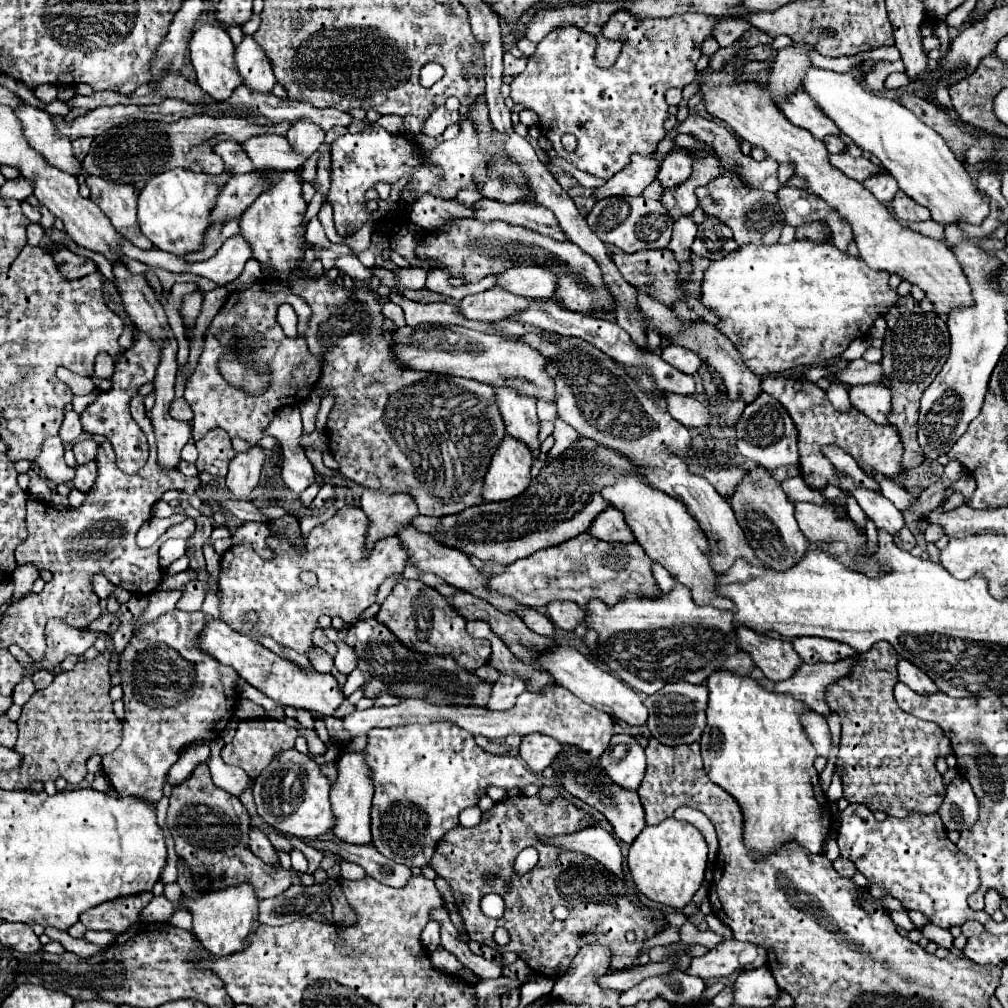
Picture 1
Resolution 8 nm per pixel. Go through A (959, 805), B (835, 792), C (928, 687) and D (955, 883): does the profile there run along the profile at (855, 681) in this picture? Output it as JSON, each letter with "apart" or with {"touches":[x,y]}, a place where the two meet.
{"A":{"touches":[942,800]},"B":{"touches":[843,785]},"C":{"touches":[897,670]},"D":{"touches":[914,813]}}

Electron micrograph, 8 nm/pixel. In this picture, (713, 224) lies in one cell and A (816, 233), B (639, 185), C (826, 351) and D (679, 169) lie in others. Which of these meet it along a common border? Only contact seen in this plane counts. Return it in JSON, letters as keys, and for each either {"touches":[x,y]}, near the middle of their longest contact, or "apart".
{"A":"apart","B":"apart","C":{"touches":[727,254]},"D":"apart"}

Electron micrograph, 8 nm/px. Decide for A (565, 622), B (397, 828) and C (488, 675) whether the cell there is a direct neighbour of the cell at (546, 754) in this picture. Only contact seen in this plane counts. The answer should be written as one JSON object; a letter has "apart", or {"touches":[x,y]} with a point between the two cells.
{"A":"apart","B":{"touches":[526,765]},"C":"apart"}

